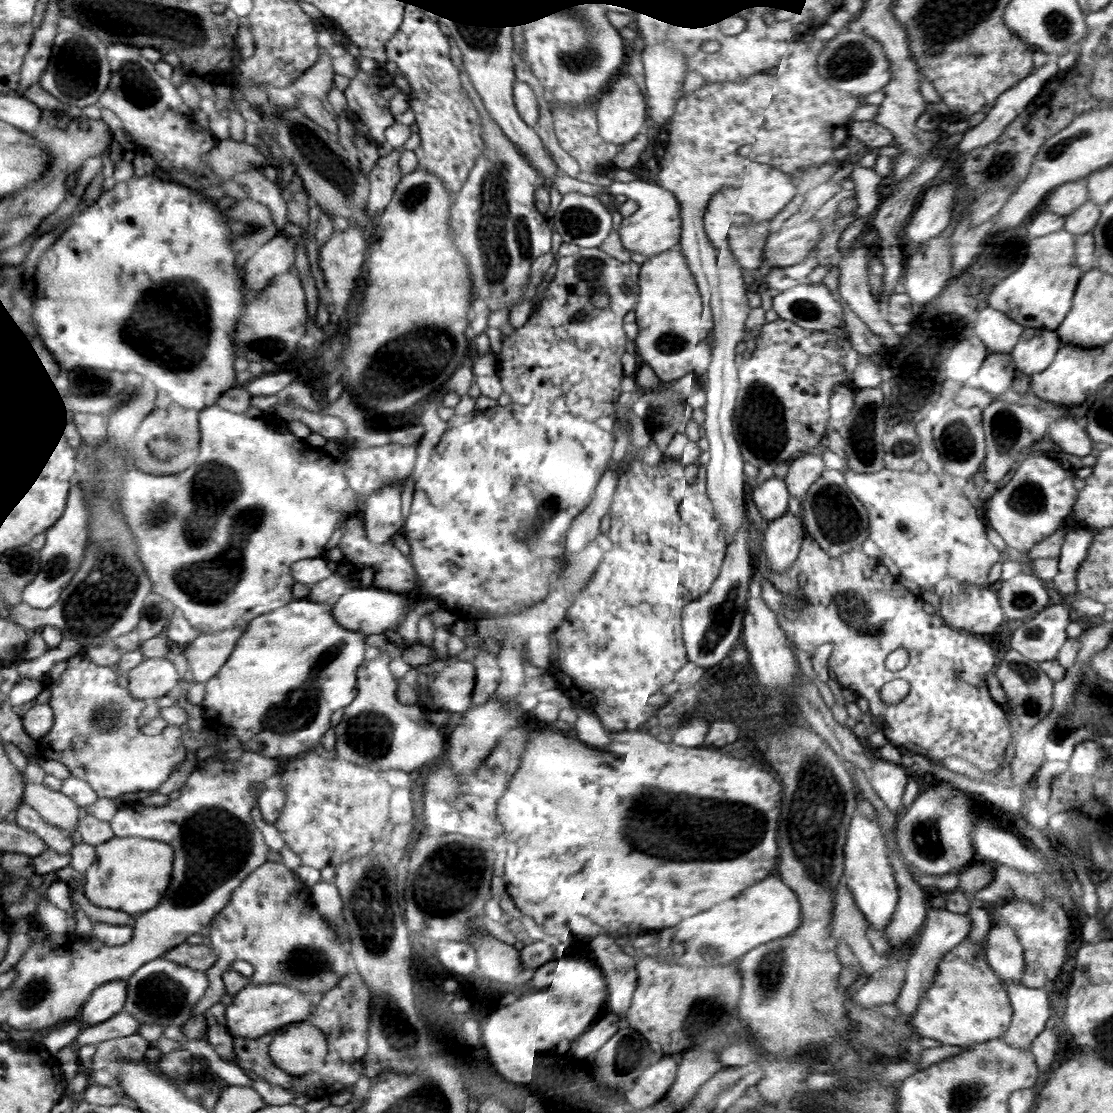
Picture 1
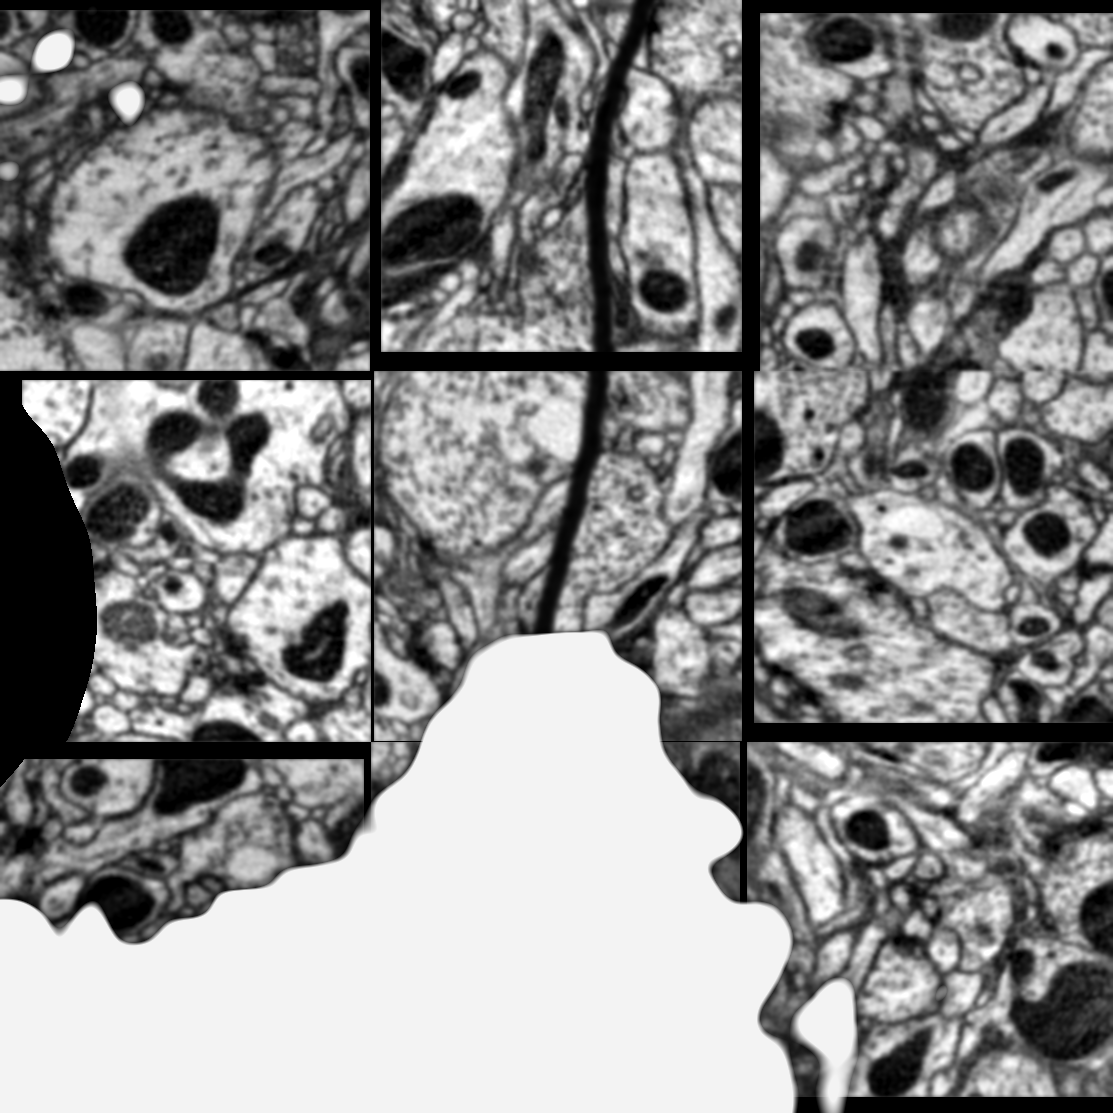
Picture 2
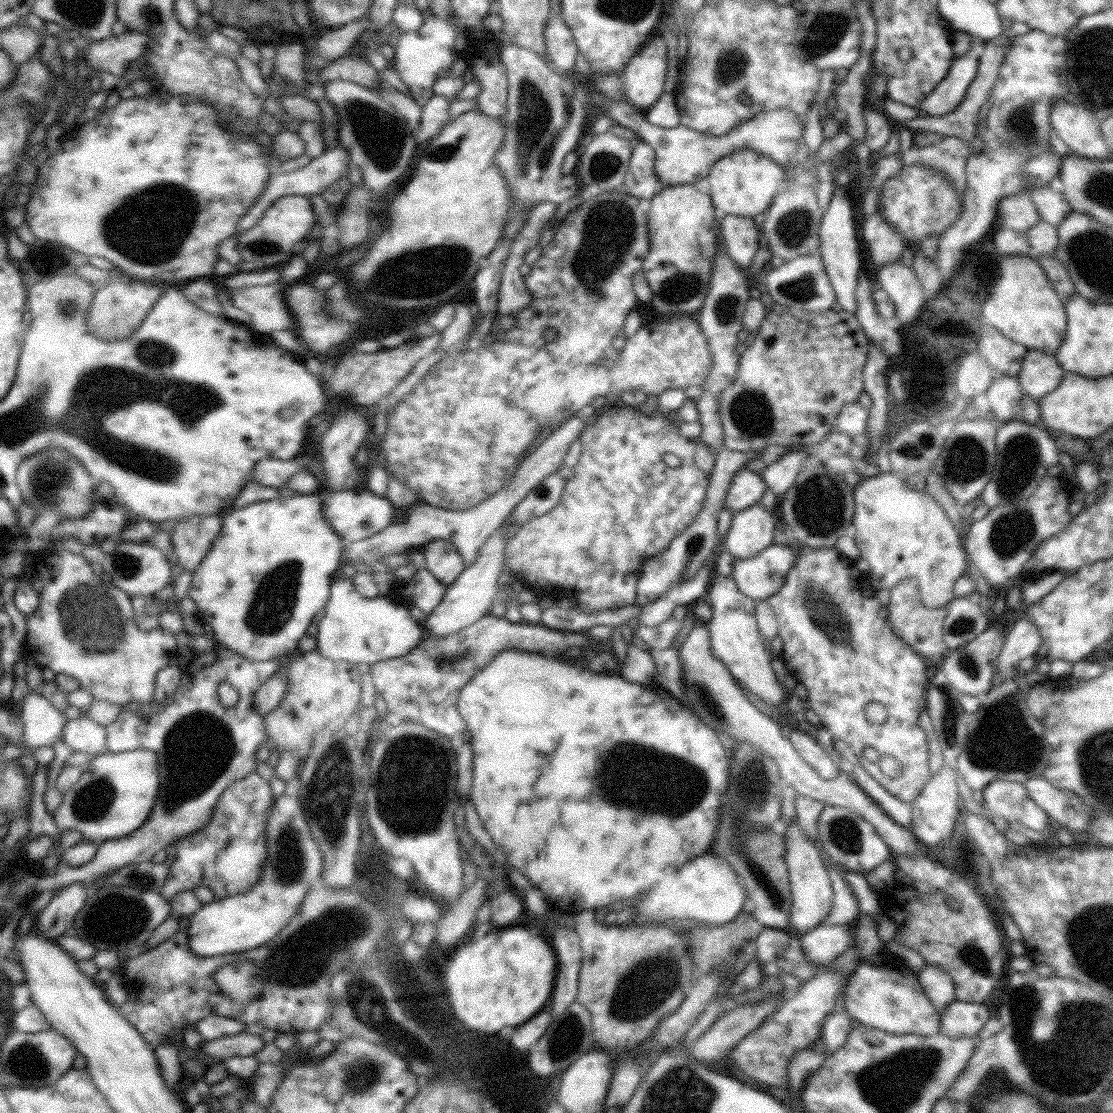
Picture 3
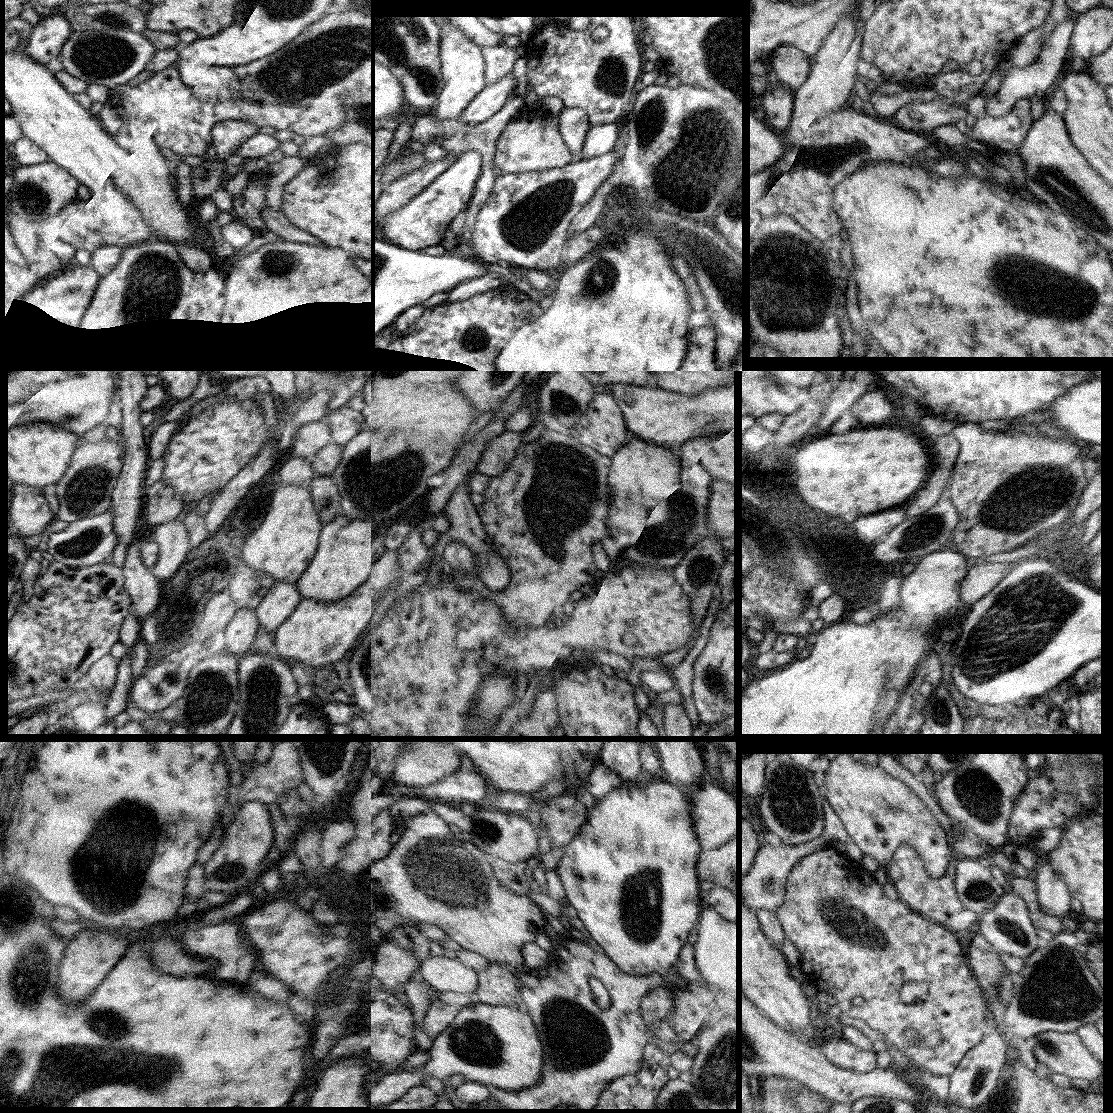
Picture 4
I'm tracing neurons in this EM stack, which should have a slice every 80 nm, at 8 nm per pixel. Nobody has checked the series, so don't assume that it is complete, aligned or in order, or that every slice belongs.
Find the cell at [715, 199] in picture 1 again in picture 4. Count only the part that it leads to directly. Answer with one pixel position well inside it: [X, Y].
[36, 454]

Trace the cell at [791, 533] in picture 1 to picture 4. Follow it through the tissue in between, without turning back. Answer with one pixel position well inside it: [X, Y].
[1095, 30]

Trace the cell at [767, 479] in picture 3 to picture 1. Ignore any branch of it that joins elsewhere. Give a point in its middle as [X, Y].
[803, 474]

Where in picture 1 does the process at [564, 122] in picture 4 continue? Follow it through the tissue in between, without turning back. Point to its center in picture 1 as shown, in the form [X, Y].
[1005, 953]

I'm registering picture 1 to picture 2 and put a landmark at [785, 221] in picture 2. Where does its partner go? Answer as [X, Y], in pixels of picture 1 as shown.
[786, 222]

